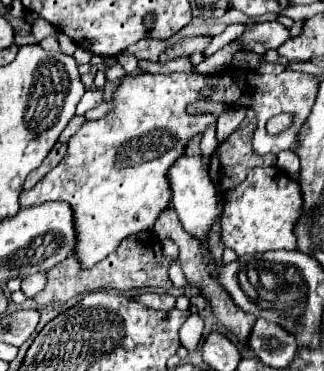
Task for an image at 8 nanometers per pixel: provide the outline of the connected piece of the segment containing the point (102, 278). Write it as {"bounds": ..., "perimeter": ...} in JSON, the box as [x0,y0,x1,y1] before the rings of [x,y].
{"bounds":[35,231,171,305],"perimeter":[[[143,231],[137,235],[129,235],[125,241],[119,243],[119,247],[109,253],[103,261],[99,261],[93,269],[81,269],[81,263],[77,261],[77,255],[71,255],[69,259],[61,261],[61,265],[55,265],[47,273],[47,287],[35,295],[35,301],[39,305],[49,305],[55,301],[69,301],[75,295],[99,291],[99,289],[143,289],[143,287],[161,287],[171,289],[171,281],[167,275],[171,259],[165,259],[161,253],[161,241],[153,231]]]}

